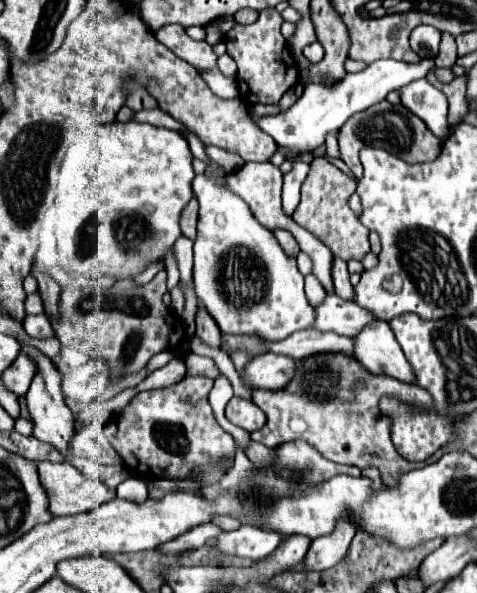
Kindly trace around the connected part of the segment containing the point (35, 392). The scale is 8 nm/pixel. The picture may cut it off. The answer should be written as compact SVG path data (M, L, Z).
M22 344L22 350L26 350L26 354L30 354L38 362L38 374L34 376L34 382L30 384L30 390L26 392L28 410L30 410L30 416L34 420L34 438L54 446L64 456L66 462L74 462L74 456L68 450L70 440L74 436L74 416L72 416L70 408L64 404L64 394L62 394L62 388L60 388L60 382L62 382L60 372L50 362L50 358L46 358L36 348Z

